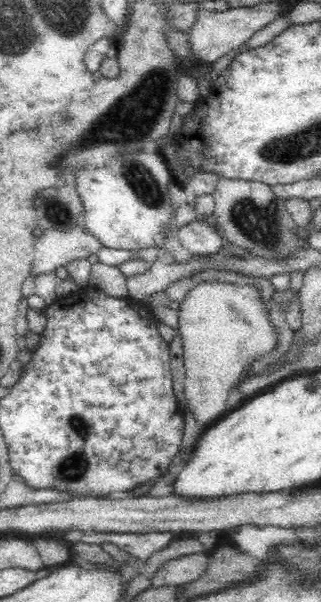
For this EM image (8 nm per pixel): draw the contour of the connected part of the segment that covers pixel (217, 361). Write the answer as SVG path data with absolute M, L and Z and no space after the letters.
M202 282L187 291L179 304L176 330L181 333L185 352L184 394L187 406L203 427L226 409L228 393L242 375L242 369L272 351L278 338L256 286Z

